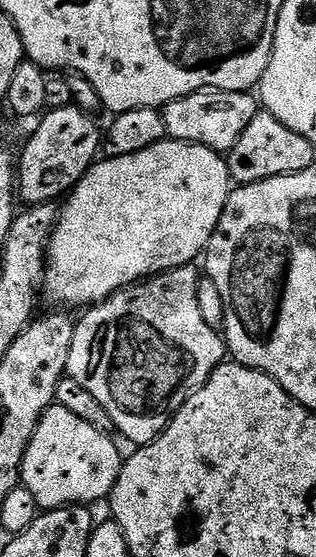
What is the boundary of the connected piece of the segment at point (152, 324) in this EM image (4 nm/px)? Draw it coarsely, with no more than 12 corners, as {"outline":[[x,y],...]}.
{"outline":[[194,264],[88,308],[66,376],[148,445],[224,364]]}

